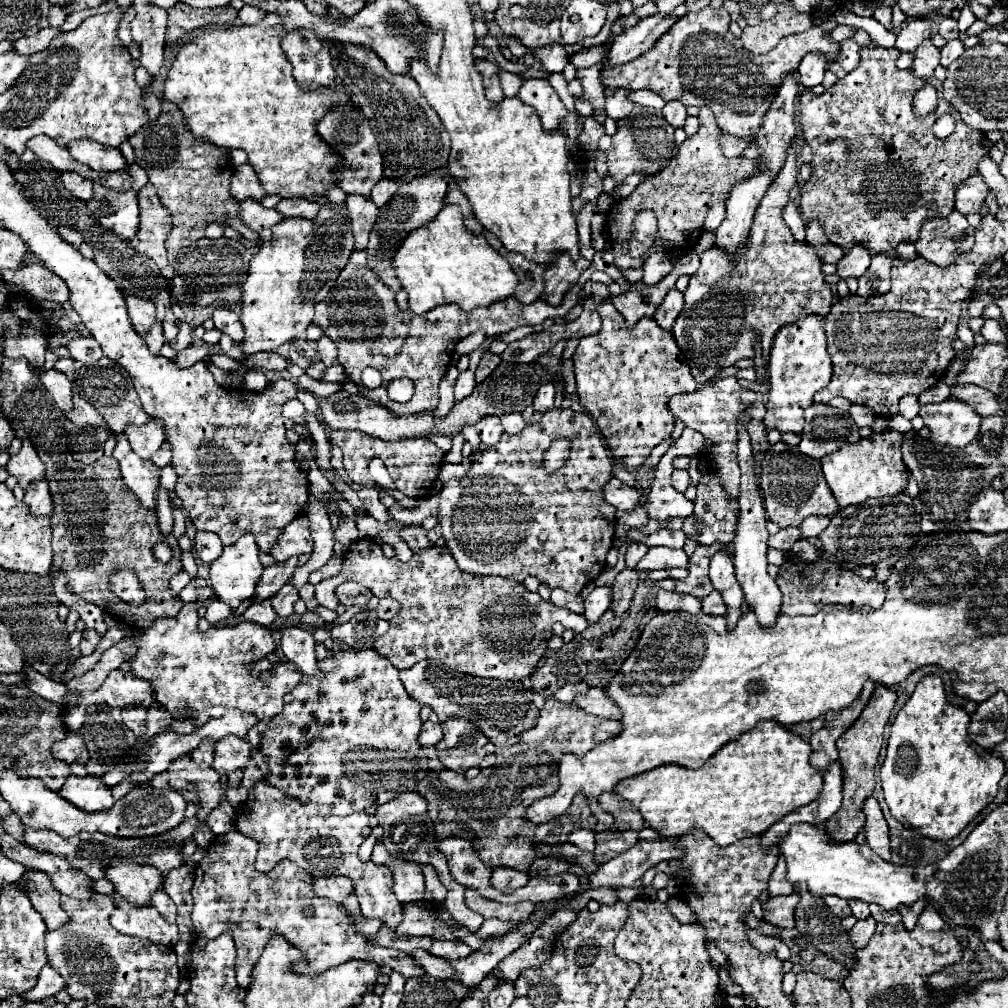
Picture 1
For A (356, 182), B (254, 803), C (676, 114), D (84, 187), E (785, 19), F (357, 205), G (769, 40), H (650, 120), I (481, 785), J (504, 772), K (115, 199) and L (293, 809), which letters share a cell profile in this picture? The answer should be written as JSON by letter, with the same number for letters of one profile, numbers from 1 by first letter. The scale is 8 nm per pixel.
{"A":1,"B":2,"C":3,"D":4,"E":5,"F":6,"G":5,"H":7,"I":8,"J":8,"K":9,"L":2}

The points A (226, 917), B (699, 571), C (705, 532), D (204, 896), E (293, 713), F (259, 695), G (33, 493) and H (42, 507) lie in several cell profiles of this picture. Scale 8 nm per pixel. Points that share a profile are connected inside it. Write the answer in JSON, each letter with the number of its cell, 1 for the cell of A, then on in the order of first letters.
{"A":1,"B":2,"C":3,"D":1,"E":4,"F":5,"G":6,"H":6}

